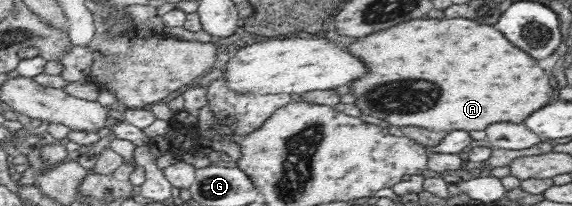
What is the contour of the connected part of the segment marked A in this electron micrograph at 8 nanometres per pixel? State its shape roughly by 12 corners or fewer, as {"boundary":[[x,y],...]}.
{"boundary":[[412,19],[352,41],[359,118],[485,131],[548,104],[494,27]]}

